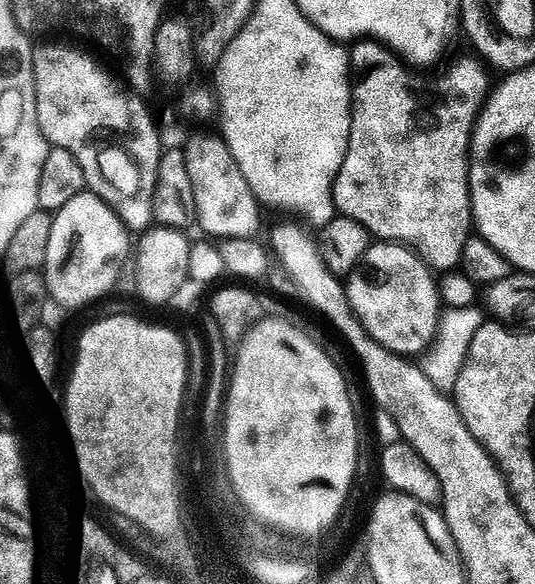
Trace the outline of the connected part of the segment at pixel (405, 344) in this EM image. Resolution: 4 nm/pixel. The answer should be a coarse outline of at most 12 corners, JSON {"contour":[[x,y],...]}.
{"contour":[[369,242],[346,282],[368,336],[416,357],[438,279],[413,248]]}

